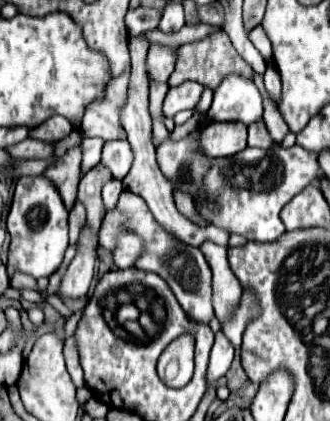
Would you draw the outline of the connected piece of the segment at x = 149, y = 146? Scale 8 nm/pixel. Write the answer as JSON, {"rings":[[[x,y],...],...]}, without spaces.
{"rings":[[[145,34],[133,36],[129,40],[129,54],[131,54],[131,82],[129,82],[129,98],[125,108],[121,110],[121,122],[123,128],[127,132],[127,140],[131,144],[133,150],[133,166],[129,170],[129,174],[123,178],[123,186],[135,194],[139,194],[149,210],[153,212],[153,216],[181,242],[189,244],[189,246],[199,246],[203,240],[213,240],[217,244],[227,244],[229,242],[229,230],[223,228],[215,228],[215,226],[207,226],[207,228],[199,228],[197,224],[193,224],[191,220],[187,220],[175,206],[173,202],[173,190],[171,184],[167,182],[167,178],[161,174],[157,162],[155,162],[155,148],[151,142],[151,116],[149,116],[149,108],[147,108],[147,72],[145,72],[145,58],[147,58],[147,50],[149,50],[149,40],[145,38]]]}

